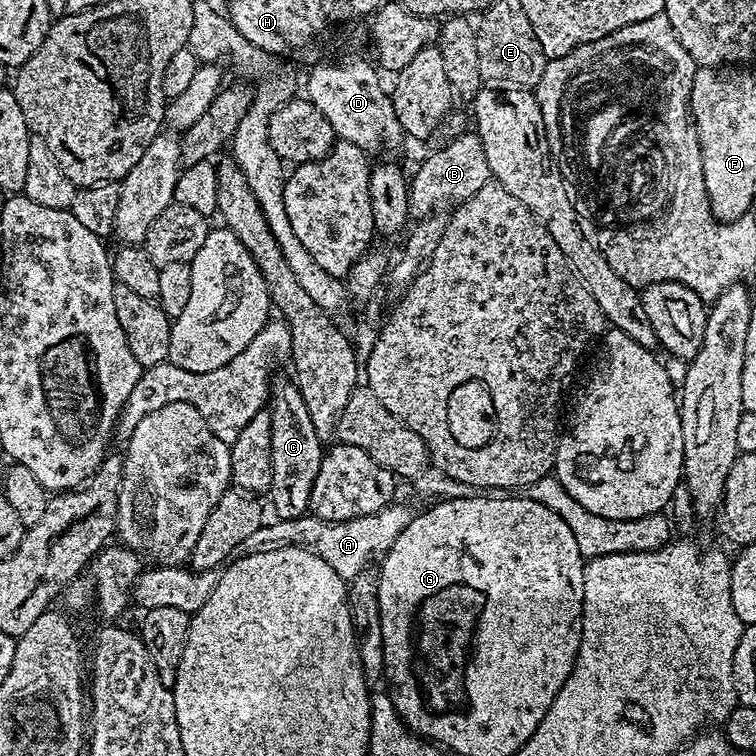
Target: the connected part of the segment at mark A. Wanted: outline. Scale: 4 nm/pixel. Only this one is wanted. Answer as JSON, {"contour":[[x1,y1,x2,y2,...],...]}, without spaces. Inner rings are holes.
{"contour":[[393,502,374,514,366,514,362,518,350,518,346,522,333,524,329,520,323,520,311,514,305,514,293,520,273,519,258,530,254,530,254,534,250,534,250,538,246,538,246,542,240,544,239,551,244,554,265,552,271,548,284,548,288,544,295,544,297,548,308,548,314,554,318,554,318,558,330,562,334,571,343,580,350,582,355,576,362,574,362,570,373,567,374,562,379,561,385,554,391,553,398,534,406,530,413,515,413,509,410,510,399,502]]}

